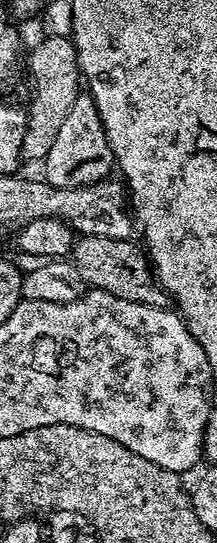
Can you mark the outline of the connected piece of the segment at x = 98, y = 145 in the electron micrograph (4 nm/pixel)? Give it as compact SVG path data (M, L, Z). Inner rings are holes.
M81 95L70 107L70 115L62 122L58 135L54 138L54 147L45 155L42 162L43 176L49 185L59 189L77 189L83 185L93 185L96 181L105 180L114 169L112 148L104 130L98 107L91 96Z

